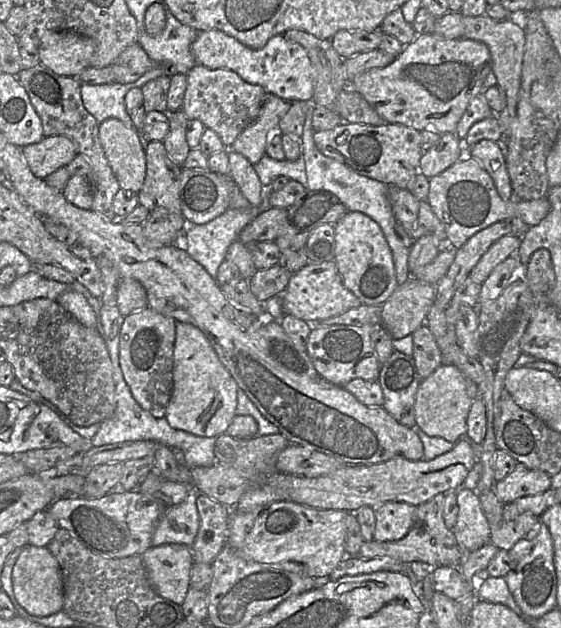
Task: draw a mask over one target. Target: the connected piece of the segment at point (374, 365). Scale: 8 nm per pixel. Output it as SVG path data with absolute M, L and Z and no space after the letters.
M314 324L306 349L316 371L327 381L339 386L344 386L356 378L378 381L381 363L371 340L371 327L372 324L360 326Z

